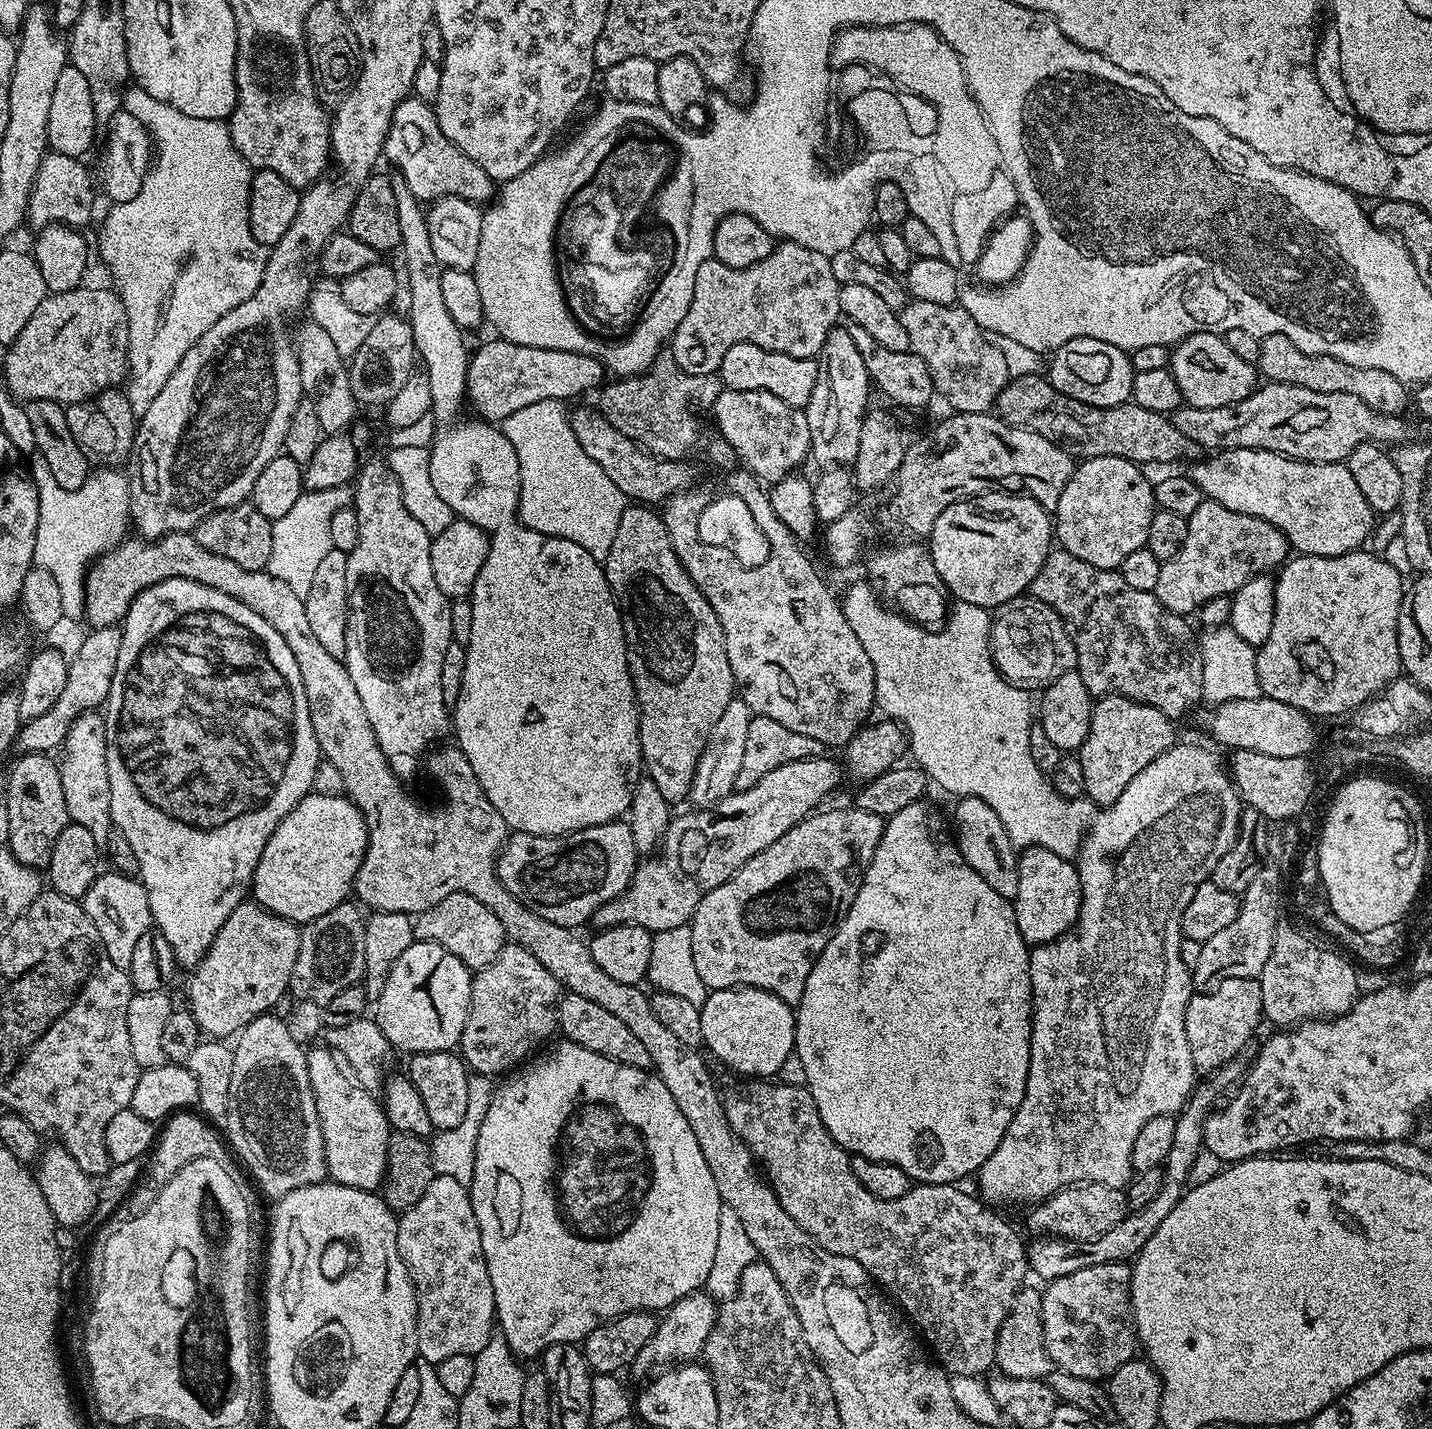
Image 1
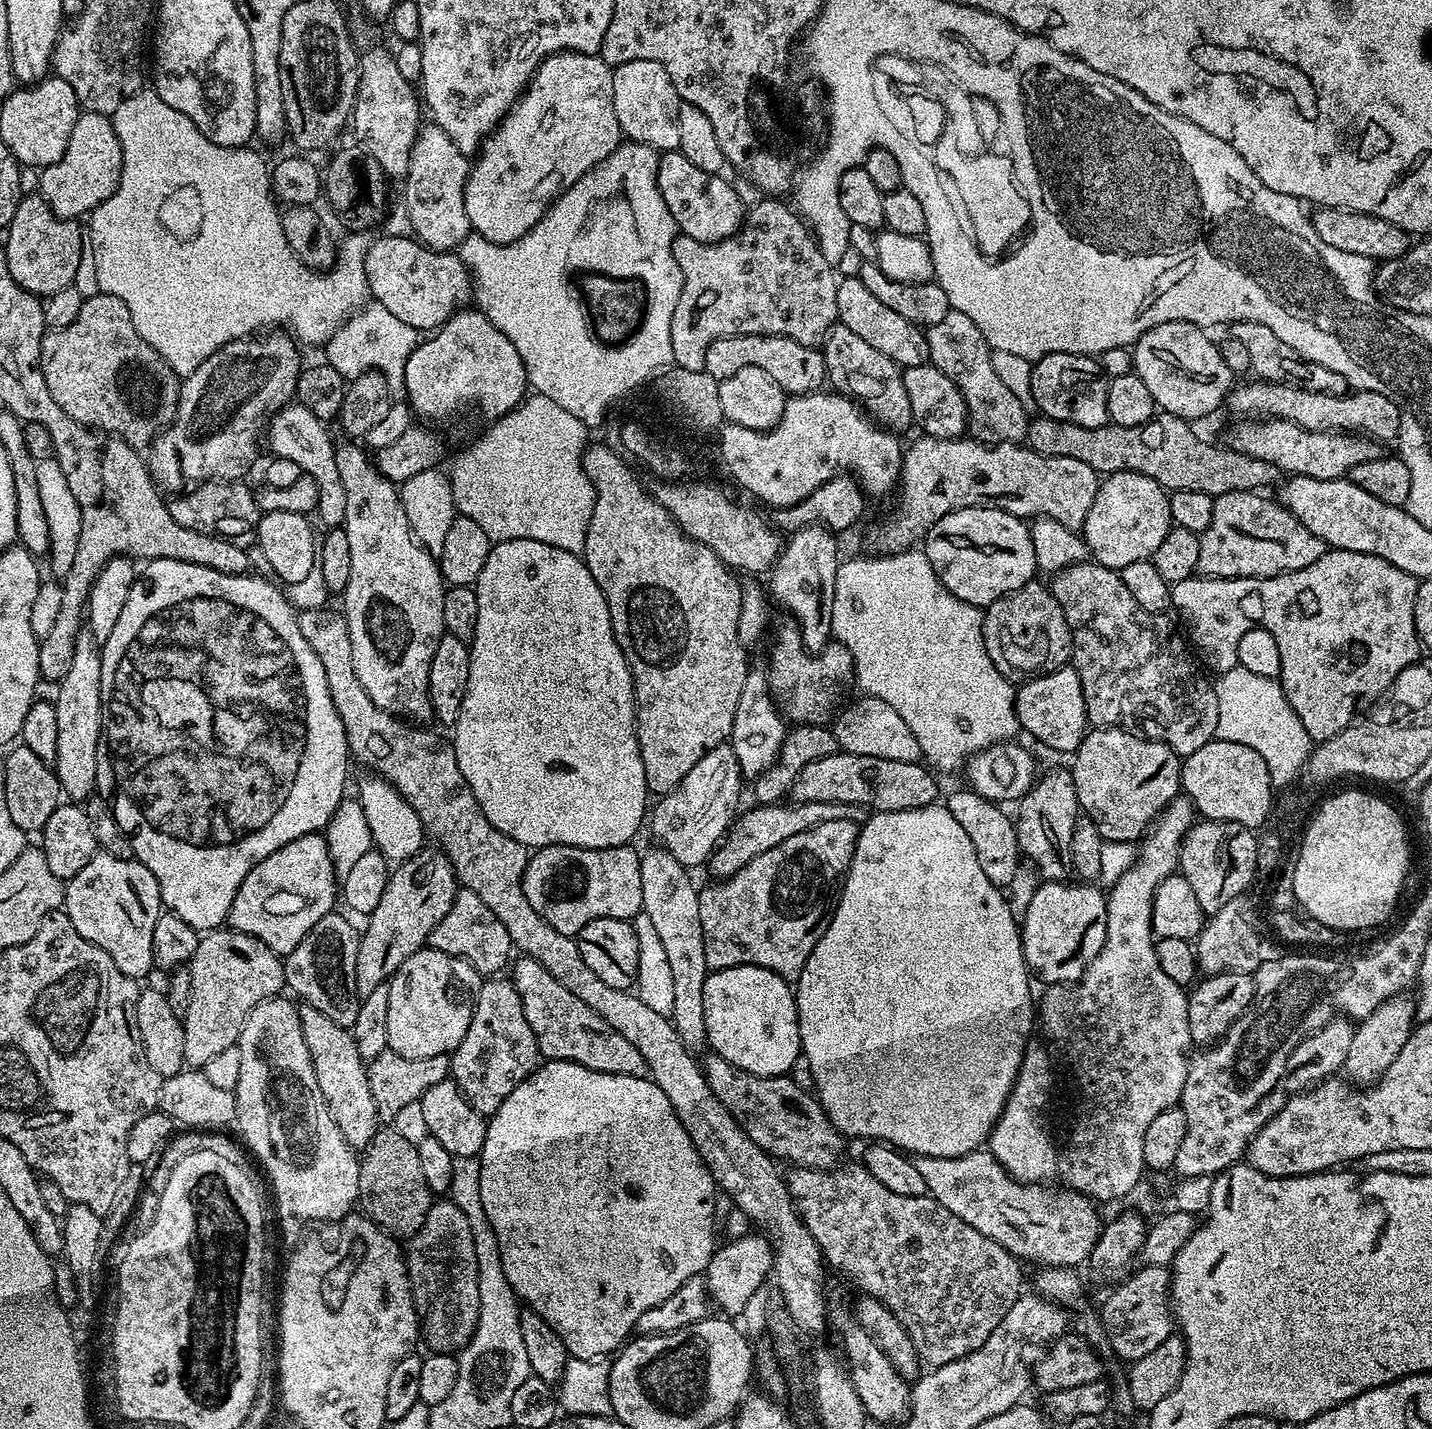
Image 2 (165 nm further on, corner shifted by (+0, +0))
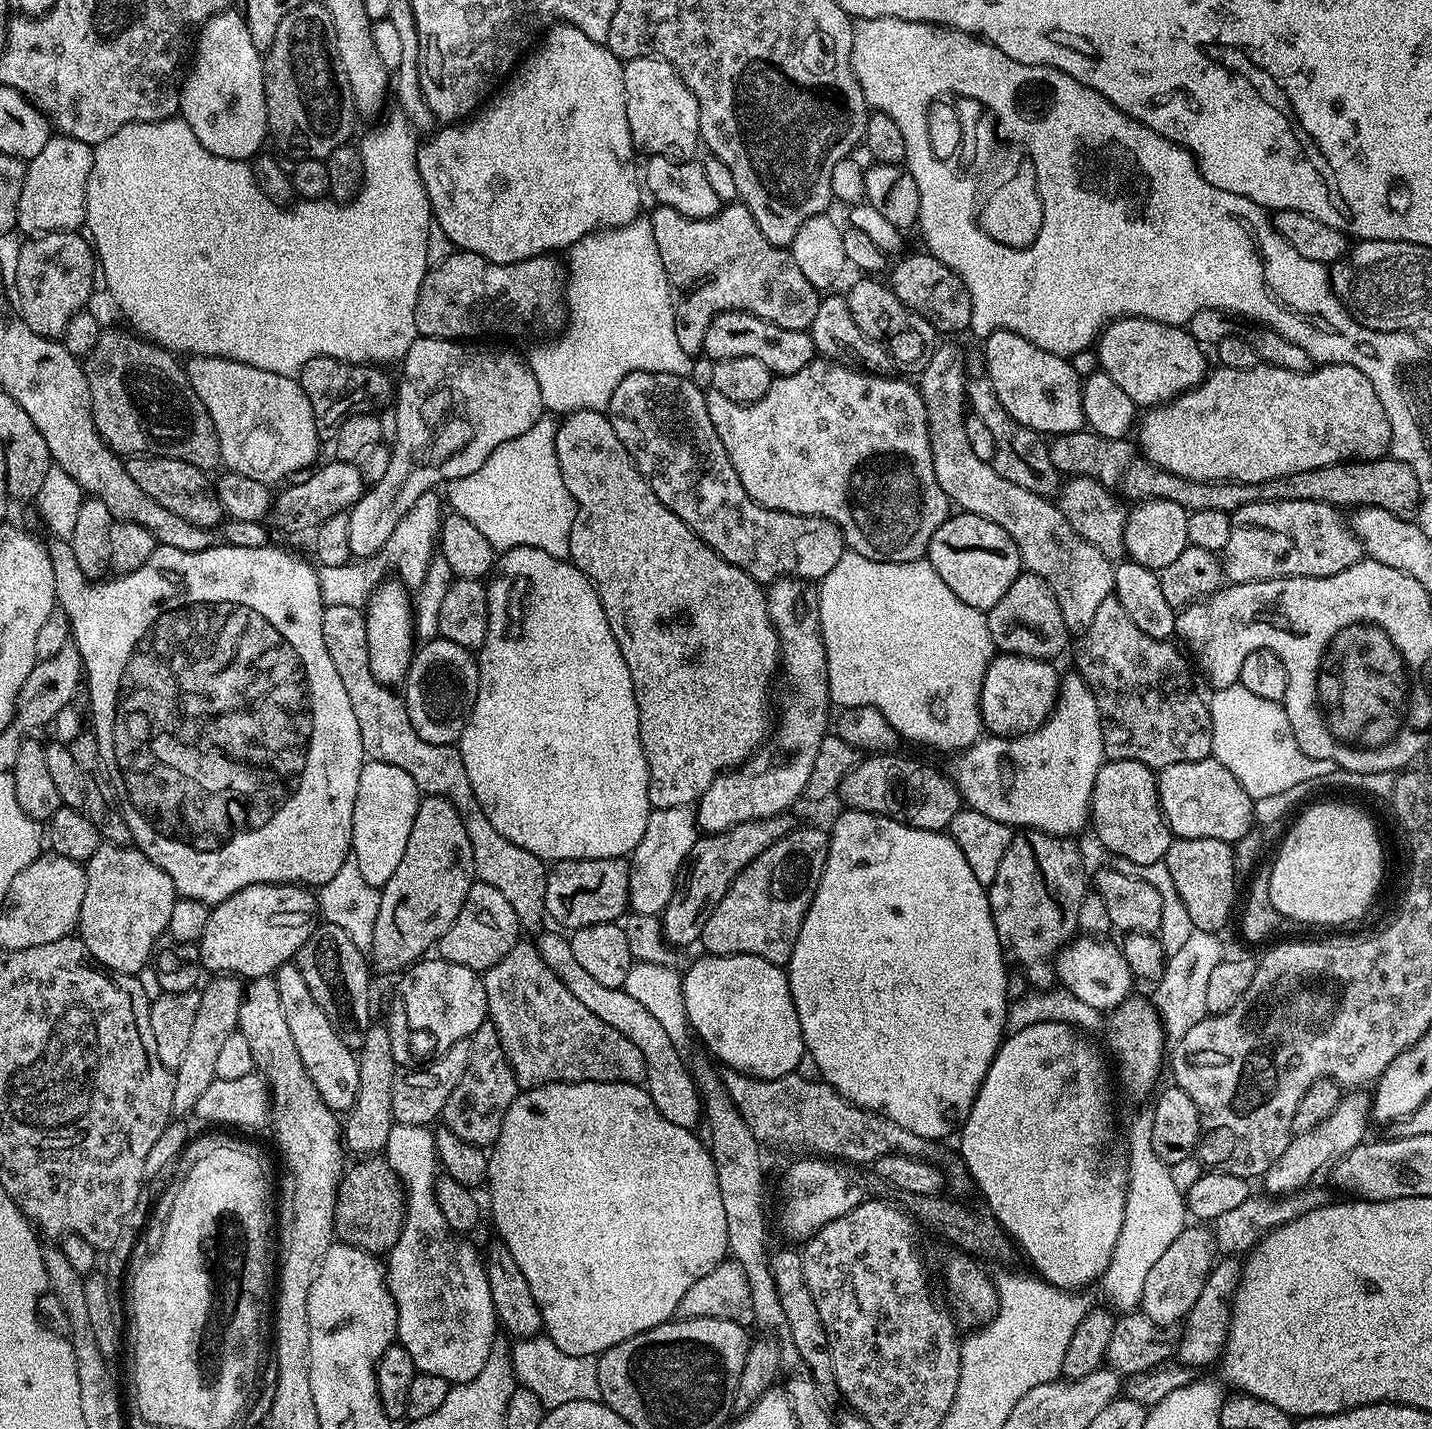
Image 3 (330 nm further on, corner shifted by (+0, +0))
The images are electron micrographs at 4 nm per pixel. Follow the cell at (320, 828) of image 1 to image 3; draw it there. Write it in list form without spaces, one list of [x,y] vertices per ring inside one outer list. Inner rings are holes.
[[[251,884],[246,886],[242,890],[238,890],[234,894],[230,894],[230,898],[226,898],[221,904],[215,905],[209,911],[208,921],[206,922],[206,930],[202,934],[202,938],[198,942],[200,949],[200,963],[205,969],[208,968],[212,971],[212,974],[231,974],[237,978],[243,978],[245,981],[257,980],[260,976],[272,976],[278,971],[283,964],[289,963],[299,952],[300,948],[306,942],[306,938],[314,927],[314,921],[312,921],[312,915],[317,915],[317,897],[309,891],[307,887],[297,884]]]

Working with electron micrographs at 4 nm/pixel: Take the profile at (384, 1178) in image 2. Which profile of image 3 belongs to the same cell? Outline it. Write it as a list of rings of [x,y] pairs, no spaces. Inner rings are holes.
[[[364,1158],[340,1177],[334,1206],[334,1236],[364,1252],[387,1254],[398,1242],[406,1215],[404,1185],[384,1158]]]

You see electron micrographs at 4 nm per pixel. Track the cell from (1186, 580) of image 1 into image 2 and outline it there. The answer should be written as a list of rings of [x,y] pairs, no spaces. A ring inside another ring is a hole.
[[[1259,491],[1231,492],[1215,497],[1214,519],[1236,527],[1254,538],[1279,542],[1284,548],[1285,559],[1294,570],[1302,570],[1310,566],[1310,562],[1318,562],[1318,558],[1322,558],[1326,550],[1324,540],[1310,534],[1310,530],[1306,530],[1306,526],[1302,526],[1302,522],[1298,522],[1298,518],[1290,514],[1290,510],[1285,508],[1279,499],[1272,497],[1271,500],[1268,494],[1261,494]]]

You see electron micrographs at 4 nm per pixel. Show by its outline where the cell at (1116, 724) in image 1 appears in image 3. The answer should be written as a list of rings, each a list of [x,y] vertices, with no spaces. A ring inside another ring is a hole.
[[[1112,758],[1100,767],[1100,776],[1096,779],[1094,793],[1094,820],[1095,824],[1097,820],[1096,836],[1112,851],[1111,855],[1121,856],[1135,864],[1161,863],[1174,839],[1172,829],[1168,827],[1168,822],[1164,818],[1164,811],[1160,808],[1157,773],[1137,760]]]

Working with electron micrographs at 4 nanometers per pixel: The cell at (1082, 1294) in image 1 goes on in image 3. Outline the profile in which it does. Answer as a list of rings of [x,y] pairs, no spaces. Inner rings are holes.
[[[1185,1227],[1178,1234],[1178,1238],[1167,1247],[1162,1258],[1151,1267],[1142,1289],[1139,1311],[1161,1326],[1176,1324],[1179,1320],[1181,1323],[1194,1306],[1194,1302],[1198,1302],[1198,1296],[1213,1270],[1212,1255],[1216,1256],[1217,1252],[1217,1242],[1207,1227],[1206,1229]]]

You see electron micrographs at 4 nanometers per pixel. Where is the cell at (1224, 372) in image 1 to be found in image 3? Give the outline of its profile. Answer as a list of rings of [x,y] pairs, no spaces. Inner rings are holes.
[[[1122,316],[1105,327],[1098,337],[1095,350],[1100,356],[1100,366],[1103,372],[1110,374],[1126,394],[1138,406],[1155,406],[1166,404],[1175,396],[1196,387],[1206,375],[1204,368],[1205,349],[1194,339],[1192,333],[1175,324],[1163,324],[1147,320],[1141,316]]]

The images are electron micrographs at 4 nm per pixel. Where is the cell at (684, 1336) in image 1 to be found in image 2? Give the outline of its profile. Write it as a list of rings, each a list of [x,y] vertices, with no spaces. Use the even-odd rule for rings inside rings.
[[[749,1234],[737,1240],[729,1239],[727,1243],[721,1243],[712,1253],[702,1275],[704,1285],[708,1288],[709,1301],[724,1311],[721,1313],[740,1318],[746,1310],[746,1302],[750,1302],[750,1298],[754,1298],[754,1294],[765,1287],[769,1279],[772,1270],[772,1241],[763,1234]]]

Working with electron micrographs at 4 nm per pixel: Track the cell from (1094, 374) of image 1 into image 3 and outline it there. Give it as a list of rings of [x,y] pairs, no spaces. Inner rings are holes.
[[[1013,332],[987,333],[983,371],[994,386],[998,402],[1022,426],[1041,434],[1078,432],[1085,427],[1082,410],[1082,378],[1074,374],[1065,357],[1055,356]]]

